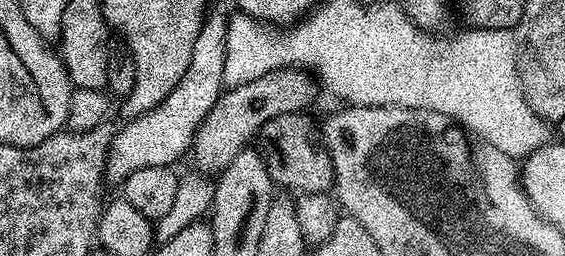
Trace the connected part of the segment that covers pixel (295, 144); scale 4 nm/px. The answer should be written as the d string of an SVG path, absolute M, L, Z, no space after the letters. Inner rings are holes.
M298 111L297 113L285 113L278 115L268 121L261 128L261 140L263 139L263 147L261 146L261 154L267 161L269 169L269 177L272 184L288 187L294 193L328 193L335 186L335 170L333 169L333 161L331 155L327 152L327 147L323 143L323 137L317 123L310 119L310 114Z

